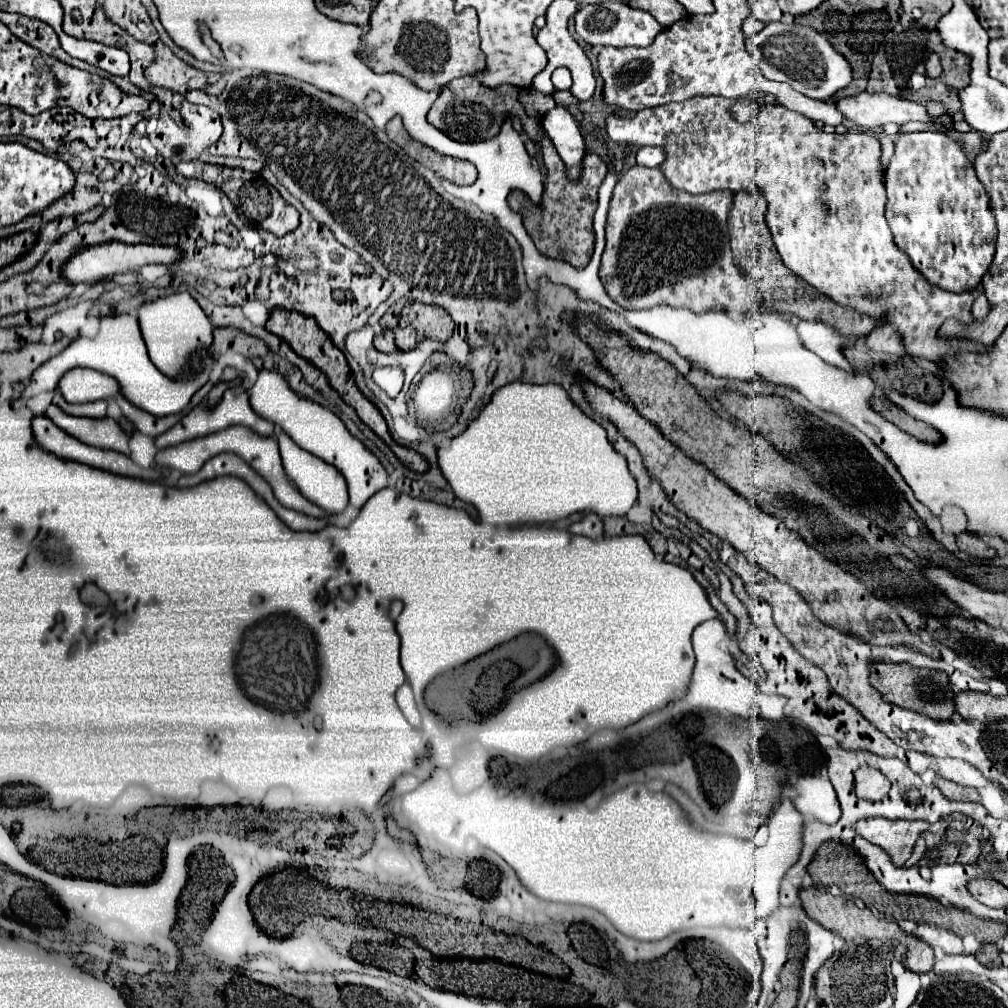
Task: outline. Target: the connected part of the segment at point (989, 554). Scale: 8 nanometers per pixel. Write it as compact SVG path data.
M964 532L956 538L956 544L962 552L970 554L970 556L978 556L978 558L994 558L996 556L996 550L988 548L982 538L978 538L976 534L970 534L970 532Z

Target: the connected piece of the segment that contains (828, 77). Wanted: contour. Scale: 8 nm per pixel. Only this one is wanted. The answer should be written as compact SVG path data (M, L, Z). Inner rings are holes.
M770 22L746 40L746 48L748 54L758 62L764 78L786 82L796 92L814 100L830 100L836 92L844 90L852 82L850 62L810 26Z

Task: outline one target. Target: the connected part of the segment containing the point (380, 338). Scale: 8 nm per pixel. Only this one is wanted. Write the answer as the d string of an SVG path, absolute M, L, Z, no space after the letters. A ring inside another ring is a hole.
M385 329L382 333L374 337L374 347L385 354L391 354L397 350L394 333L390 329Z

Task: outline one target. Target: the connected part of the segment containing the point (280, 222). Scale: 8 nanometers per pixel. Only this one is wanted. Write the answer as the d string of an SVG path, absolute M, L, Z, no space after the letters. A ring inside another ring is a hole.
M200 160L180 162L176 166L176 172L184 178L204 180L204 182L210 182L210 184L216 184L218 188L222 188L226 192L226 196L230 198L230 202L236 206L240 218L252 228L264 228L278 238L282 238L284 234L298 228L298 210L294 206L286 204L284 198L278 194L278 190L274 186L270 186L260 174L244 172L240 168L214 166L214 164L206 164L206 162L200 162Z

